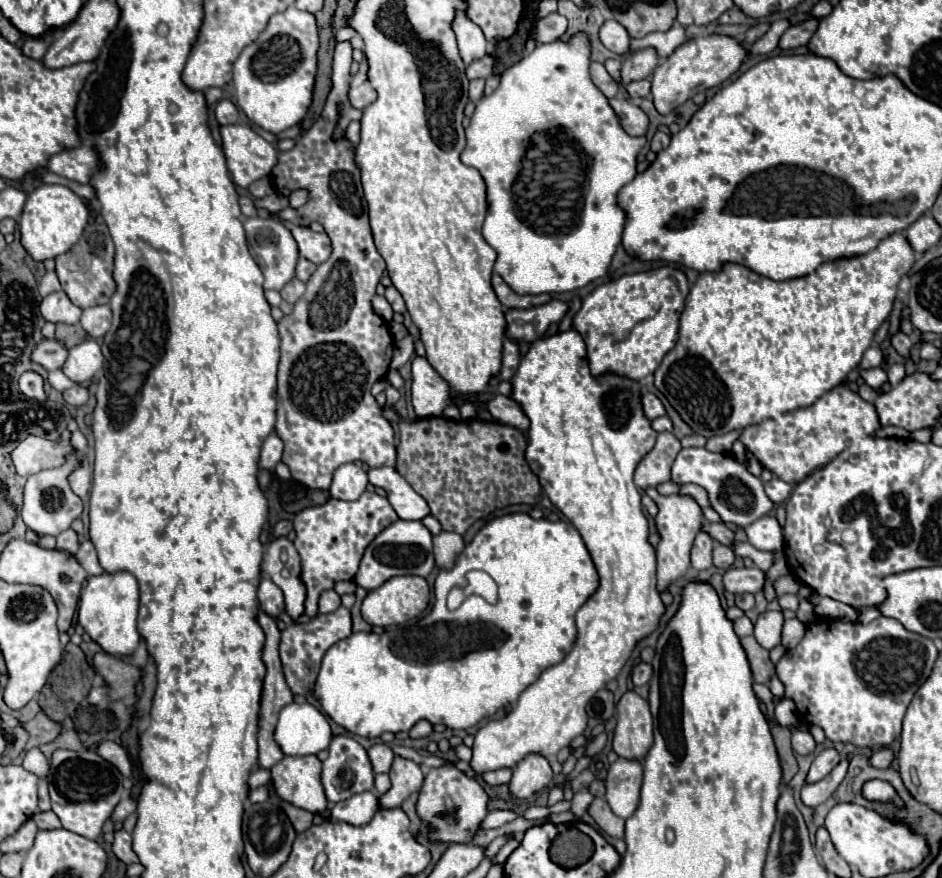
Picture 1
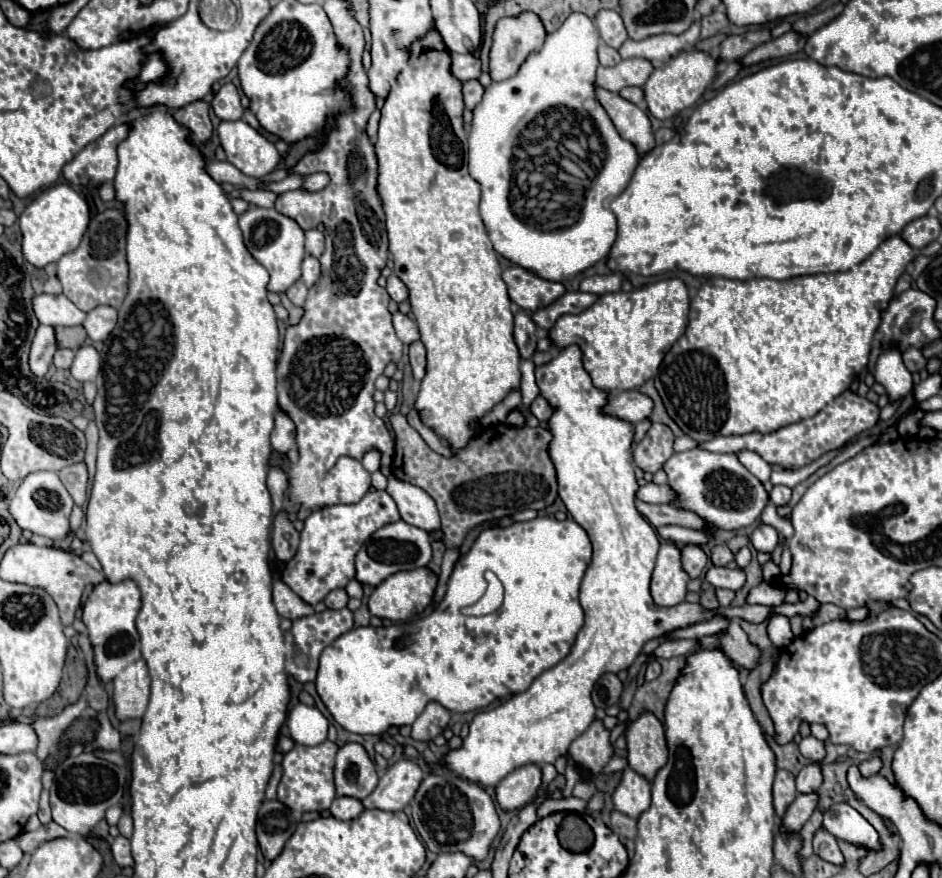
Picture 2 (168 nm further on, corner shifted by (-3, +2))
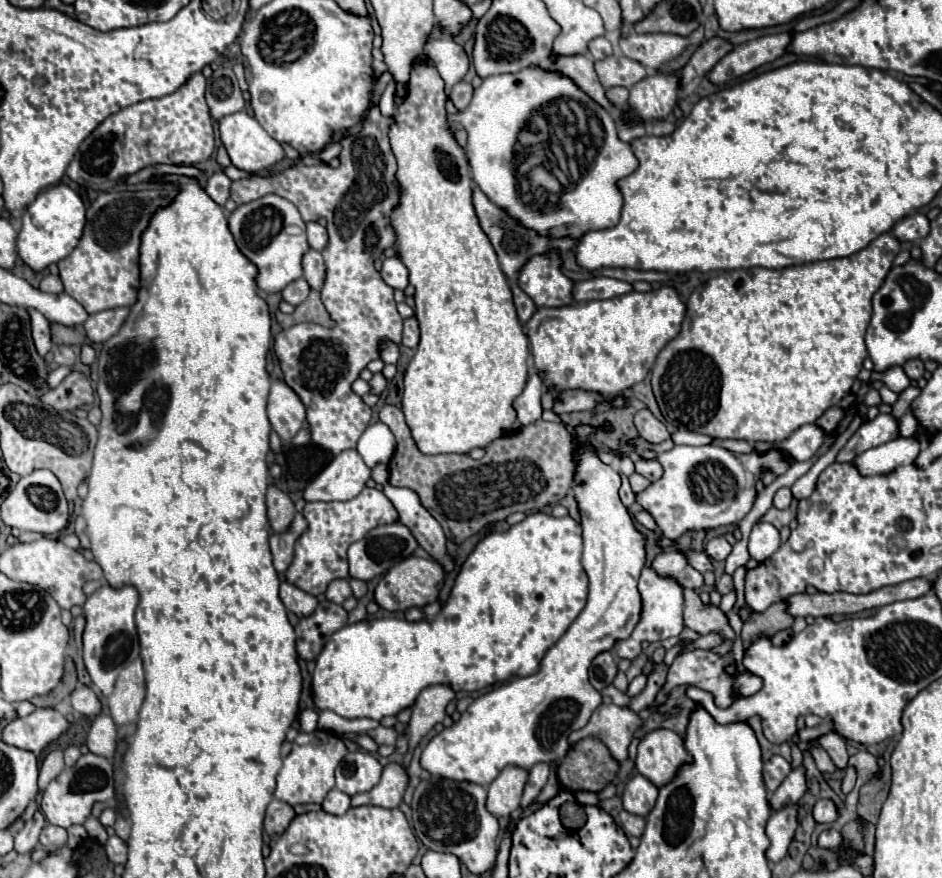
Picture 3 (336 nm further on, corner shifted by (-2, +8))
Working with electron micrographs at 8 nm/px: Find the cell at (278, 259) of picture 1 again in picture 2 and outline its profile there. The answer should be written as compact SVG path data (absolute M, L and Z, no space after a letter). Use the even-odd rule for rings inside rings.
M249 207L241 217L239 217L239 227L243 231L245 247L249 253L269 271L271 281L267 283L267 291L273 293L283 293L287 291L299 277L301 277L301 261L305 257L303 249L303 229L297 225L287 215L281 215L273 207L263 209L263 207Z

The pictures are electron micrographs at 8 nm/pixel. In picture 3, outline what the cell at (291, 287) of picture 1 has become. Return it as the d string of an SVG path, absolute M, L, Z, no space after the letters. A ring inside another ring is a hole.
M296 279L296 281L292 281L290 285L284 287L282 297L284 297L288 303L298 305L298 303L302 303L302 301L308 297L308 291L310 291L310 285L306 283L306 279Z

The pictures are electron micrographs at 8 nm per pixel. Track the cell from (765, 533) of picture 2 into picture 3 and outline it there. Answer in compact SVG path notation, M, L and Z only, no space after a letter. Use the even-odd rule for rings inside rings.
M756 523L752 533L750 533L750 541L748 541L748 551L750 557L756 561L764 561L770 555L774 555L780 547L780 535L778 529L772 523Z

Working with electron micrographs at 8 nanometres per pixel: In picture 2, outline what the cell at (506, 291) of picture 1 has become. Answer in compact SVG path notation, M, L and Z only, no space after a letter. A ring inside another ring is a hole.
M511 265L503 271L503 281L509 287L509 297L525 311L537 311L551 305L565 293L563 283L547 281L529 269Z

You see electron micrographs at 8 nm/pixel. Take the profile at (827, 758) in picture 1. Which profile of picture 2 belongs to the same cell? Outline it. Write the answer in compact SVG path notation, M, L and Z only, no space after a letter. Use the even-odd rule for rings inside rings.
M817 763L805 765L795 777L795 787L799 793L815 793L821 787L821 783L823 783L823 777Z

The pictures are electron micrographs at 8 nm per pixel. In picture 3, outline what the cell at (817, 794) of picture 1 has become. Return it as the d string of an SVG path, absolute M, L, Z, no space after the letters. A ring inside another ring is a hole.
M786 805L778 811L774 811L766 823L766 835L770 839L770 847L766 851L766 857L770 861L780 861L788 853L788 845L794 839L798 827L798 805Z

